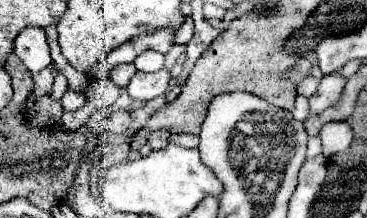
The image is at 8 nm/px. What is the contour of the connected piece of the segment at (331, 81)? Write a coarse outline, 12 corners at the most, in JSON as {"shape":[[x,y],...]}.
{"shape":[[323,76],[317,92],[309,98],[309,112],[335,106],[345,78]]}

